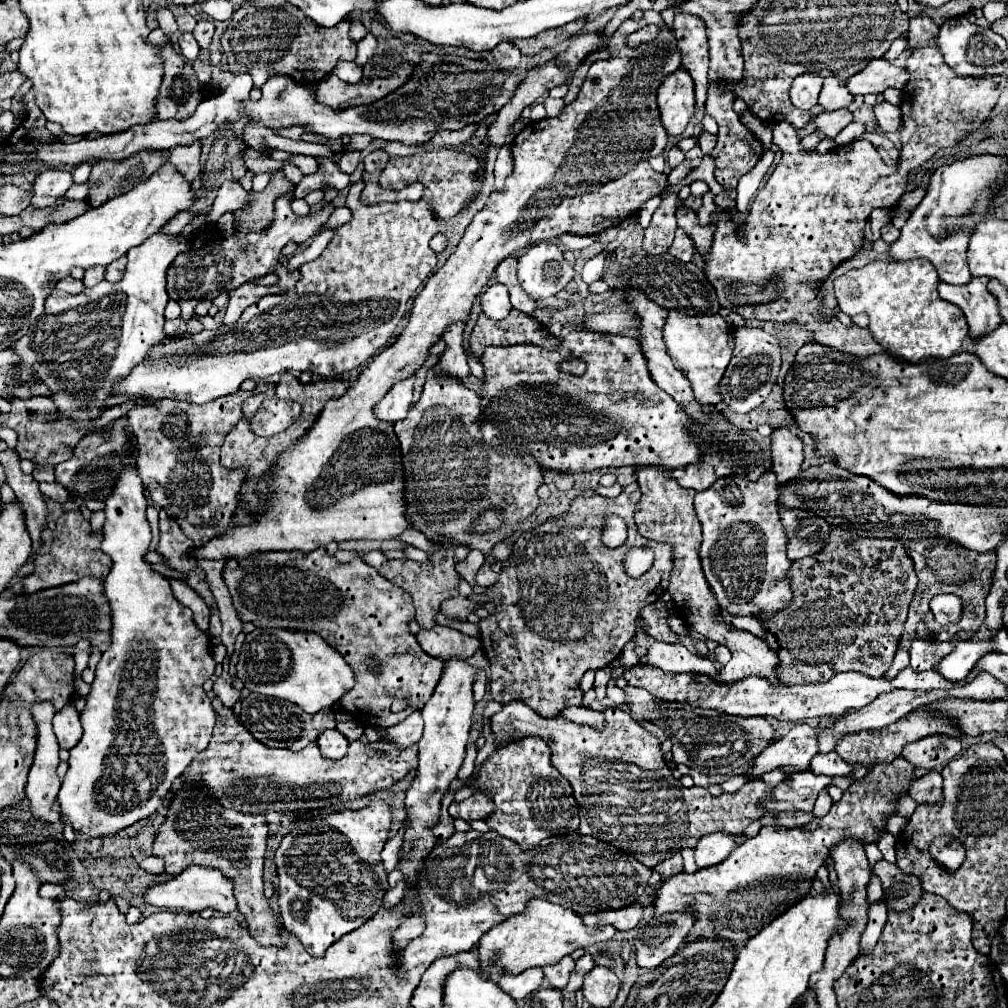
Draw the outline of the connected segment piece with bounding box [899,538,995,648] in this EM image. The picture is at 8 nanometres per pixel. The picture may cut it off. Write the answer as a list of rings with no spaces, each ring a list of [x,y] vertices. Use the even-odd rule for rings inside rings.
[[[929,538],[929,540],[917,540],[917,542],[905,540],[905,548],[907,548],[907,554],[915,562],[915,570],[917,570],[917,576],[919,576],[917,590],[923,588],[923,596],[915,594],[915,598],[909,606],[909,616],[907,616],[905,632],[901,636],[899,646],[909,648],[909,640],[915,638],[917,622],[923,618],[923,614],[927,618],[927,628],[935,634],[933,640],[949,640],[953,634],[959,634],[963,640],[969,640],[977,632],[977,628],[981,626],[981,622],[985,618],[985,596],[991,588],[991,578],[993,578],[993,570],[995,570],[995,554],[993,552],[987,552],[987,554],[971,552],[971,550],[959,548],[959,544],[951,544],[949,540],[943,540],[943,538]],[[937,594],[955,594],[963,602],[961,620],[955,622],[955,624],[943,626],[945,636],[939,636],[939,624],[929,610],[929,602]]]

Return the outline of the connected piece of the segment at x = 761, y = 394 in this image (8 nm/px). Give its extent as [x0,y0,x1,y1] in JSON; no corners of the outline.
[719,328,781,414]

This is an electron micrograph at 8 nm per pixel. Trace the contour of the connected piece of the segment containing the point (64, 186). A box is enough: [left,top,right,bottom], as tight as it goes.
[31,168,73,208]

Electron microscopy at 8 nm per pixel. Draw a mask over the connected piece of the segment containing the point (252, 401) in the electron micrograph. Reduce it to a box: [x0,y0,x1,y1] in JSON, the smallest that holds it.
[243,394,265,418]

